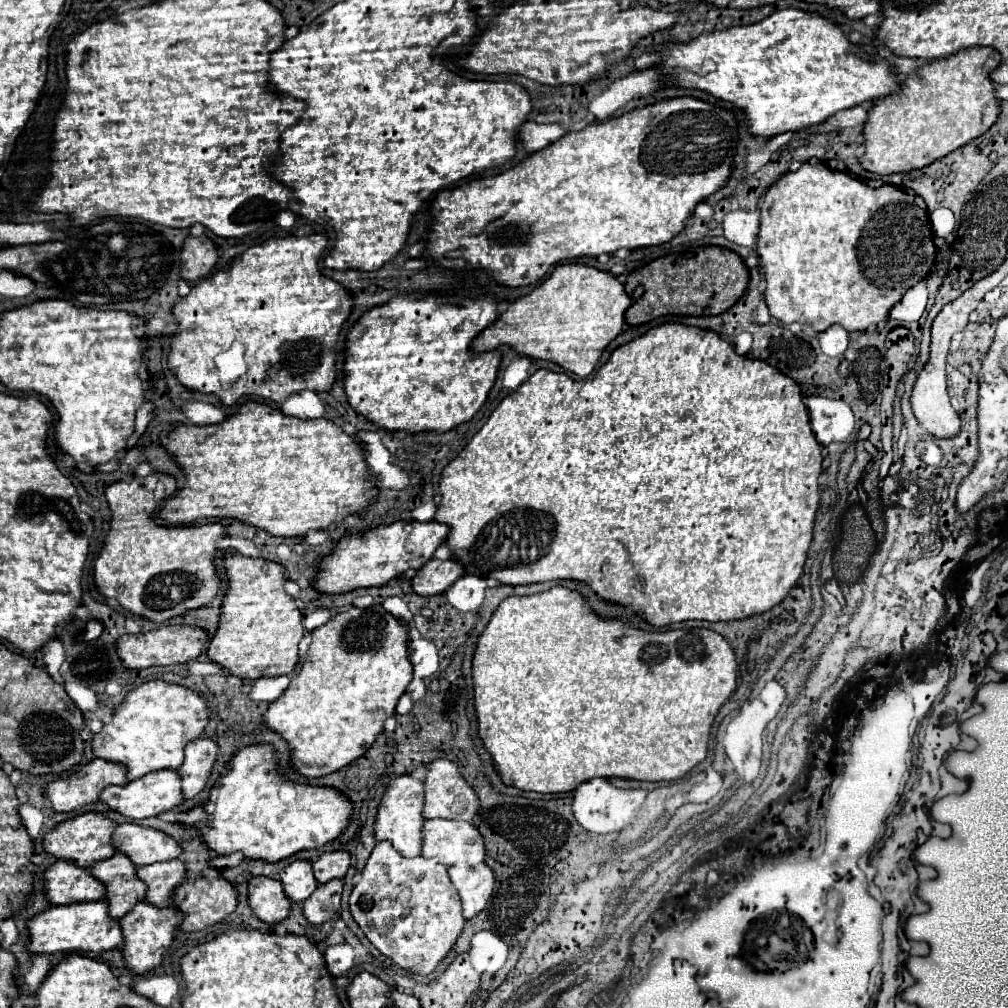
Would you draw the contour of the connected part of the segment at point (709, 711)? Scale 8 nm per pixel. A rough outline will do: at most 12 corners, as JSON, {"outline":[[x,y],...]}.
{"outline":[[565,586],[473,656],[507,786],[679,780],[737,690],[707,628]]}

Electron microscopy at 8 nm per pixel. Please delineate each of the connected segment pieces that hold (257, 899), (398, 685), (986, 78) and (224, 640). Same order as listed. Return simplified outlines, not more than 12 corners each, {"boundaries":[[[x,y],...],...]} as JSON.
{"boundaries":[[[249,880],[249,904],[267,924],[283,922],[291,900],[281,882]],[[381,604],[313,630],[265,724],[297,772],[377,740],[409,682],[409,626]],[[1001,54],[931,60],[879,98],[861,166],[925,168],[997,122]],[[227,554],[207,656],[239,678],[293,674],[303,610],[285,570]]]}

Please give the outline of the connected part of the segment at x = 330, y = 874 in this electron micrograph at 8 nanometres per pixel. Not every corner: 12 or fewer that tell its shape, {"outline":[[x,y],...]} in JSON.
{"outline":[[325,852],[313,862],[315,878],[325,884],[345,878],[349,852]]}

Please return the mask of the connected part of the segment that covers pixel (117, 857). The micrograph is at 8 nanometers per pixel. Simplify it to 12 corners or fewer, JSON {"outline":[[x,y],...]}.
{"outline":[[115,852],[91,874],[107,888],[109,914],[123,918],[145,900],[129,856]]}

